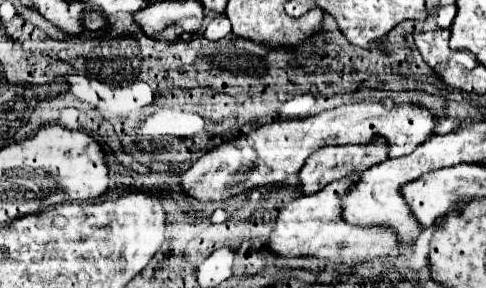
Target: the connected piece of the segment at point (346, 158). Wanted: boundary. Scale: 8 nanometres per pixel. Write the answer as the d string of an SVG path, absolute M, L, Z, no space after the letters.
M375 137L371 143L365 143L365 145L337 145L337 147L323 147L319 149L319 153L313 153L301 173L299 173L299 185L301 185L301 193L303 195L311 195L311 193L317 193L321 191L325 185L333 183L333 181L339 181L343 177L347 177L349 173L353 171L365 171L369 169L371 165L377 165L379 161L385 161L387 155L389 155L389 143L385 137Z

